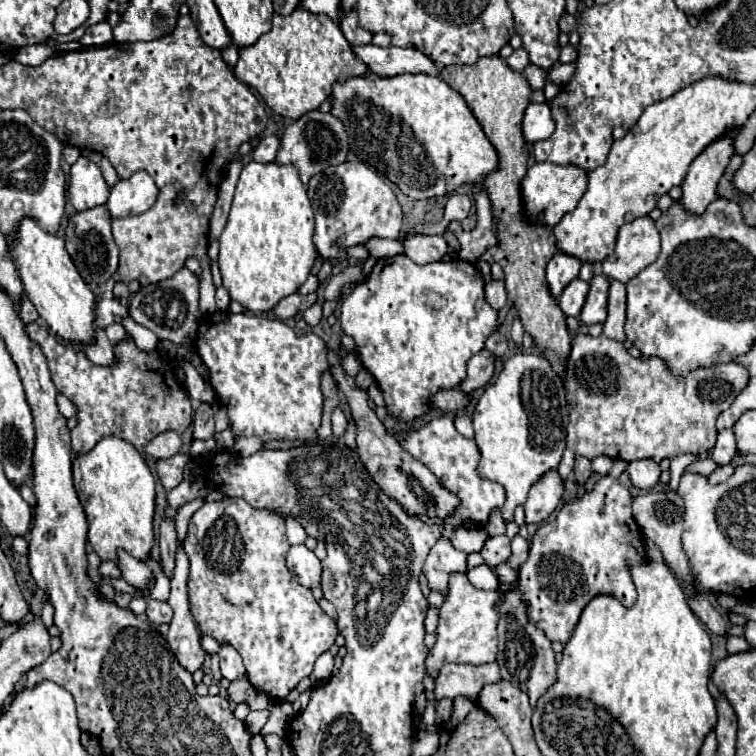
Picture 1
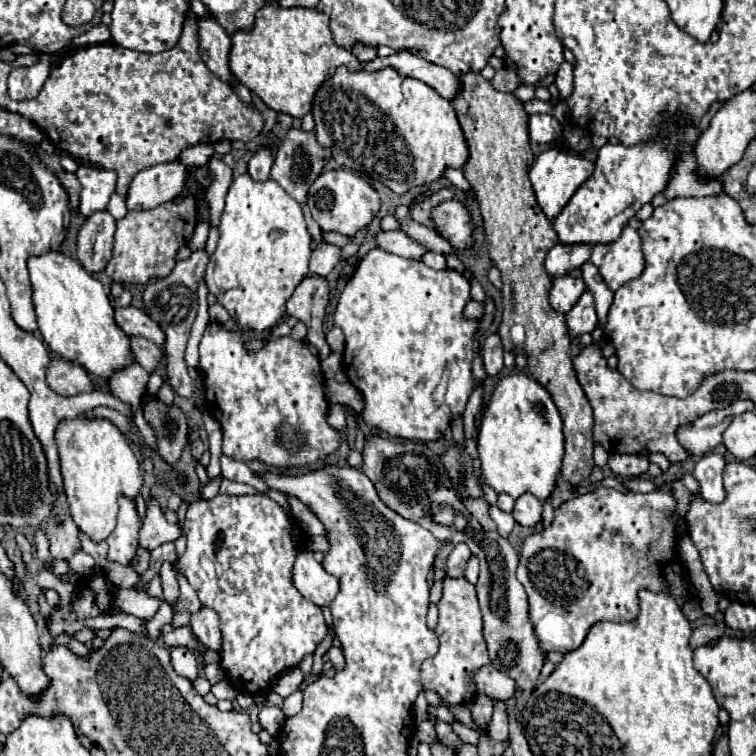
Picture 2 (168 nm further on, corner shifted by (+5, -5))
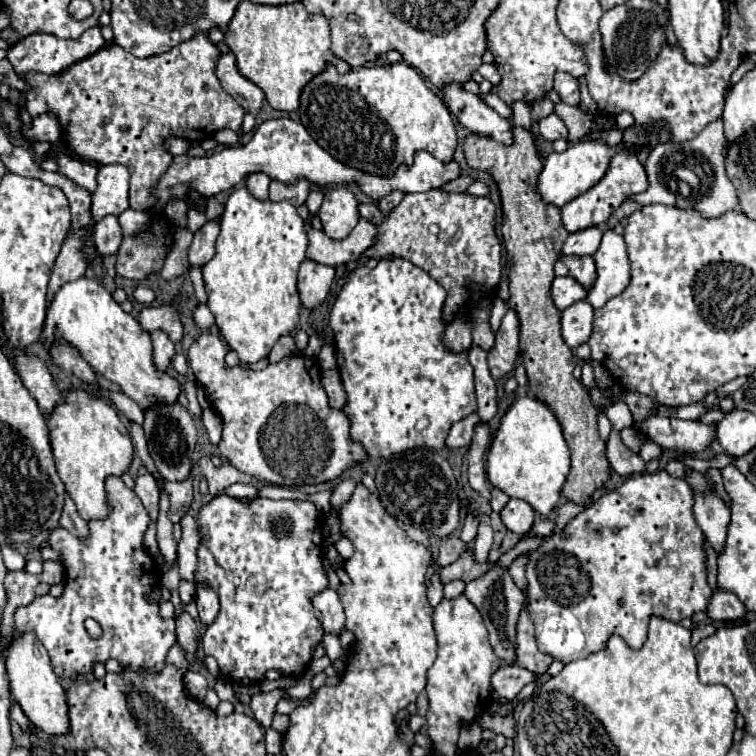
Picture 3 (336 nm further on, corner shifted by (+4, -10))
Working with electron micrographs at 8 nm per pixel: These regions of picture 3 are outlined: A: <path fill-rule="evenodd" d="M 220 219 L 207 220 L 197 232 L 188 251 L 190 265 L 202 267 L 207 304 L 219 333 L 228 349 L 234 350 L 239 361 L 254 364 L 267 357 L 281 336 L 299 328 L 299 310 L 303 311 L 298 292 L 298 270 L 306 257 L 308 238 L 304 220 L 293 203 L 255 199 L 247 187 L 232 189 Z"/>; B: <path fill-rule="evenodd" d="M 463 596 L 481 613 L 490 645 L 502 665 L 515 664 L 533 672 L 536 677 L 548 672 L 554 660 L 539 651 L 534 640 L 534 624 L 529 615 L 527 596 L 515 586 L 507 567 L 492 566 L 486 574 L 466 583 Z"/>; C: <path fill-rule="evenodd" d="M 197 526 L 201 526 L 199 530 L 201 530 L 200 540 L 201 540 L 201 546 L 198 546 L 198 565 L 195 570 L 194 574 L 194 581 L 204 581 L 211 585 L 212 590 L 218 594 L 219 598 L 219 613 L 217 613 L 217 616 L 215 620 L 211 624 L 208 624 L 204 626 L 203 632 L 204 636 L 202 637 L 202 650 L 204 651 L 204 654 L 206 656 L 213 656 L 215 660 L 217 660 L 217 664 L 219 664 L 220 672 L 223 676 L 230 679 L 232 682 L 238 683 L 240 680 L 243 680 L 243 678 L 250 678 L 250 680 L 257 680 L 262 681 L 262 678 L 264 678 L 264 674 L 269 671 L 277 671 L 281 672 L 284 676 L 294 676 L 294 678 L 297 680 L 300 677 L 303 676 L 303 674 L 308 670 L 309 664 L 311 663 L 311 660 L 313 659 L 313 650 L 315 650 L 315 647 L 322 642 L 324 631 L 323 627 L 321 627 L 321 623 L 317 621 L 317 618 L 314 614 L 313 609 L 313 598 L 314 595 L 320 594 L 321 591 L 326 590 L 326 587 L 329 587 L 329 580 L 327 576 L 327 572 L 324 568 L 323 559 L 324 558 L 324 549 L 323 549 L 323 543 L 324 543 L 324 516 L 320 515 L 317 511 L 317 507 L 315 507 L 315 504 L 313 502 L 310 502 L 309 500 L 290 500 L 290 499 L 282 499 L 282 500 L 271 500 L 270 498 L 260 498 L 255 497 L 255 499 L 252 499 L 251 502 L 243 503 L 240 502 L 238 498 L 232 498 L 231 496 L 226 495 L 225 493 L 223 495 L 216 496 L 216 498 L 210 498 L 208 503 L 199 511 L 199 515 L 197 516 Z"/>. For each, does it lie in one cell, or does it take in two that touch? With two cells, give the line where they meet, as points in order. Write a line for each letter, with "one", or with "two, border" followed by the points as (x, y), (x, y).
A: two, border (220, 219), (219, 231), (214, 242), (214, 253), (202, 267)
B: two, border (527, 603), (521, 608), (516, 620), (515, 663)
C: one

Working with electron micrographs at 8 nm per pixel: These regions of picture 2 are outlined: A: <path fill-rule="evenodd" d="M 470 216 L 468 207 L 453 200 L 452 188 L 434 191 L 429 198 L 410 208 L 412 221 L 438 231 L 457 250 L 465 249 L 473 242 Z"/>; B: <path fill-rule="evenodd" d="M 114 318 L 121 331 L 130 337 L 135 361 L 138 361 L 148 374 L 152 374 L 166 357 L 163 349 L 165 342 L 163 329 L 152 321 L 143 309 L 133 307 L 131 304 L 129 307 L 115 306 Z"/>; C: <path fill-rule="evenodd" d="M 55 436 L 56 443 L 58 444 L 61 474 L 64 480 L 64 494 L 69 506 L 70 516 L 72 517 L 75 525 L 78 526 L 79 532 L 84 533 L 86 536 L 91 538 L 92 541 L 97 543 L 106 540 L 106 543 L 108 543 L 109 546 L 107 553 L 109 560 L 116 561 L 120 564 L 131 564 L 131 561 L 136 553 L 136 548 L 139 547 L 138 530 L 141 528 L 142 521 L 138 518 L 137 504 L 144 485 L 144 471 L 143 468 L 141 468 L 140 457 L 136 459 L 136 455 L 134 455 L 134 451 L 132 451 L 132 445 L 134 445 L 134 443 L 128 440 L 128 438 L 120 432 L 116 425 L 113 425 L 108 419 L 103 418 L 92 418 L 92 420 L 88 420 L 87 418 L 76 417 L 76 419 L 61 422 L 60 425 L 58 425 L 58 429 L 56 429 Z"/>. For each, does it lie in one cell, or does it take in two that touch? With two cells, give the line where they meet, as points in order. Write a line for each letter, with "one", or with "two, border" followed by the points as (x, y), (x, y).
A: two, border (452, 200), (444, 200), (431, 211), (431, 218), (435, 229)
B: two, border (130, 337), (133, 335), (147, 338), (162, 348)
C: two, border (137, 501), (126, 496), (122, 496), (118, 500), (116, 524), (107, 539)

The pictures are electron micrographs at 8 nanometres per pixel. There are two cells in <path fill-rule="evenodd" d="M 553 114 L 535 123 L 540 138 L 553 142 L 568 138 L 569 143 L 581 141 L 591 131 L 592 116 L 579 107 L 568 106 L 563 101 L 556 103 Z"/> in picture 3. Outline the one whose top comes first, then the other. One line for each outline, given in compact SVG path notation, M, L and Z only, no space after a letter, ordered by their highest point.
M563 101L556 103L554 112L563 119L568 128L569 143L581 141L591 131L592 116L579 107L568 106Z
M555 112L535 123L535 125L536 132L540 135L540 138L544 138L547 141L553 142L560 138L568 138L568 128L563 119Z

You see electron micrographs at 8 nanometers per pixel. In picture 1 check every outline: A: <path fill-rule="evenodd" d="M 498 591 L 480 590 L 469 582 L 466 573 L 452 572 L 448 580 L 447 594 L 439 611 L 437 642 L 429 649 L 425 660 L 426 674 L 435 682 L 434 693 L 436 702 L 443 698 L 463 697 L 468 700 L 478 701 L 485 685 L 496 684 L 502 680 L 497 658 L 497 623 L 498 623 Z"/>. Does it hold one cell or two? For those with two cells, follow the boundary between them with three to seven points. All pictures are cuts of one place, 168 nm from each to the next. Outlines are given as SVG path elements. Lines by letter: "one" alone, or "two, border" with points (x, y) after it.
A: two, border (495, 661), (477, 664), (447, 663), (438, 672), (434, 680)

